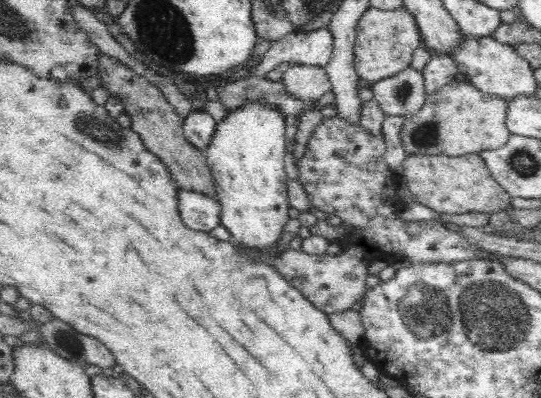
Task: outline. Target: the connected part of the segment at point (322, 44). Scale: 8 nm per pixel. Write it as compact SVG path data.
M328 28L311 32L289 33L278 41L272 41L261 61L249 74L264 77L281 62L297 65L324 67L333 55L334 38Z

